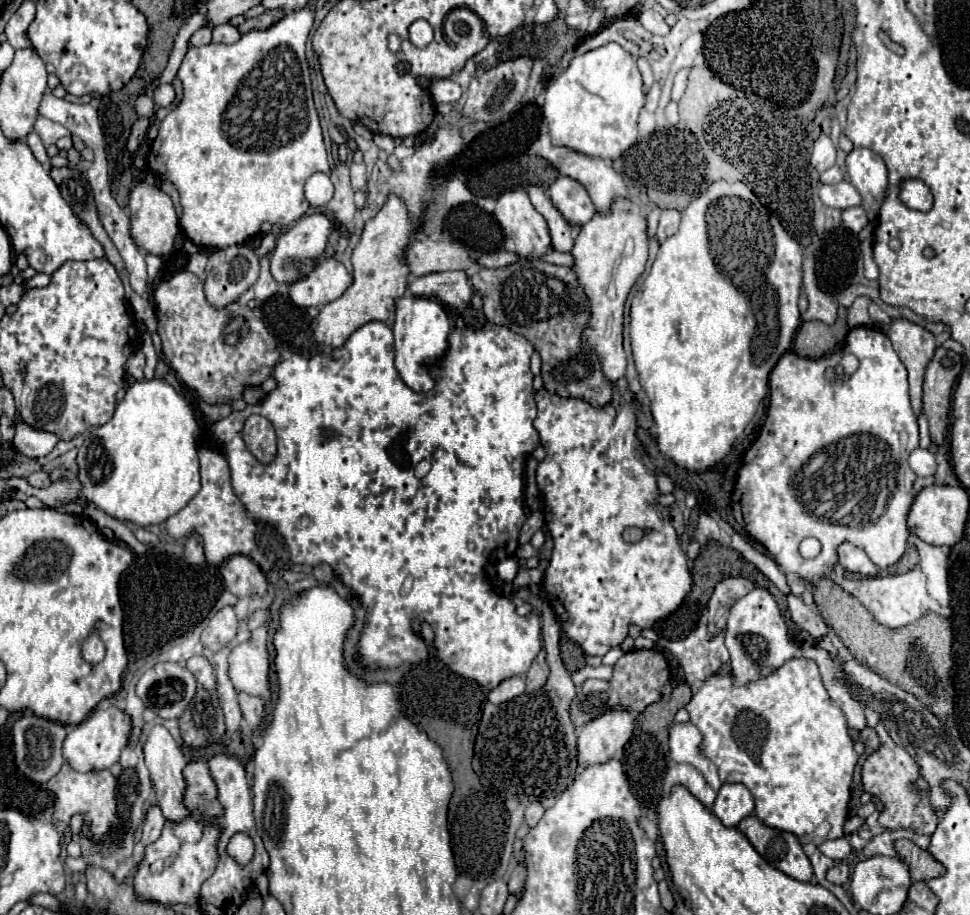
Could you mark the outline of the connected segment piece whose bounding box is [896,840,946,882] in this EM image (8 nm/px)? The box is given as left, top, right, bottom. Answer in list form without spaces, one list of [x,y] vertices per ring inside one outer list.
[[[898,840],[896,850],[900,858],[910,866],[910,874],[914,882],[944,876],[946,872],[946,868],[928,850],[916,846],[912,840]]]

